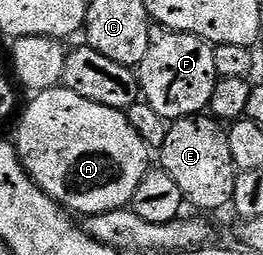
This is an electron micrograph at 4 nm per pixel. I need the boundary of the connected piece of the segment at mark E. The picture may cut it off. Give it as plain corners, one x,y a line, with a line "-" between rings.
208,114
184,116
169,127
166,142
158,149
158,156
164,163
161,164
163,171
178,182
178,190
182,190
189,205
196,207
193,209
208,210
204,208
231,205
238,169
230,154
228,134
221,121

